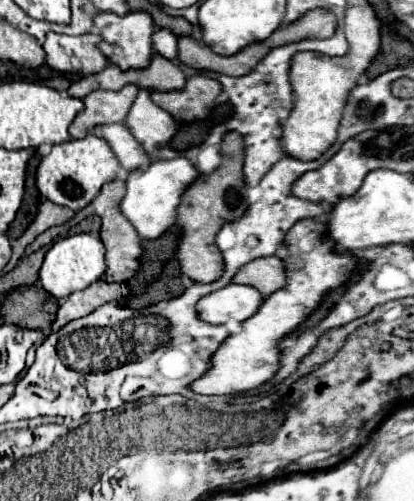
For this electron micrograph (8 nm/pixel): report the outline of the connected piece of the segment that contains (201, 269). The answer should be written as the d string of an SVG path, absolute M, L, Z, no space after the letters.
M235 131L227 133L223 143L221 143L221 165L215 169L211 175L201 175L185 193L177 211L177 221L183 227L183 239L179 243L179 265L183 275L193 279L195 283L213 283L217 281L223 271L223 255L215 245L215 237L219 229L231 221L231 207L227 205L227 195L225 193L245 193L245 175L243 175L243 159L245 159L245 145L243 137Z

